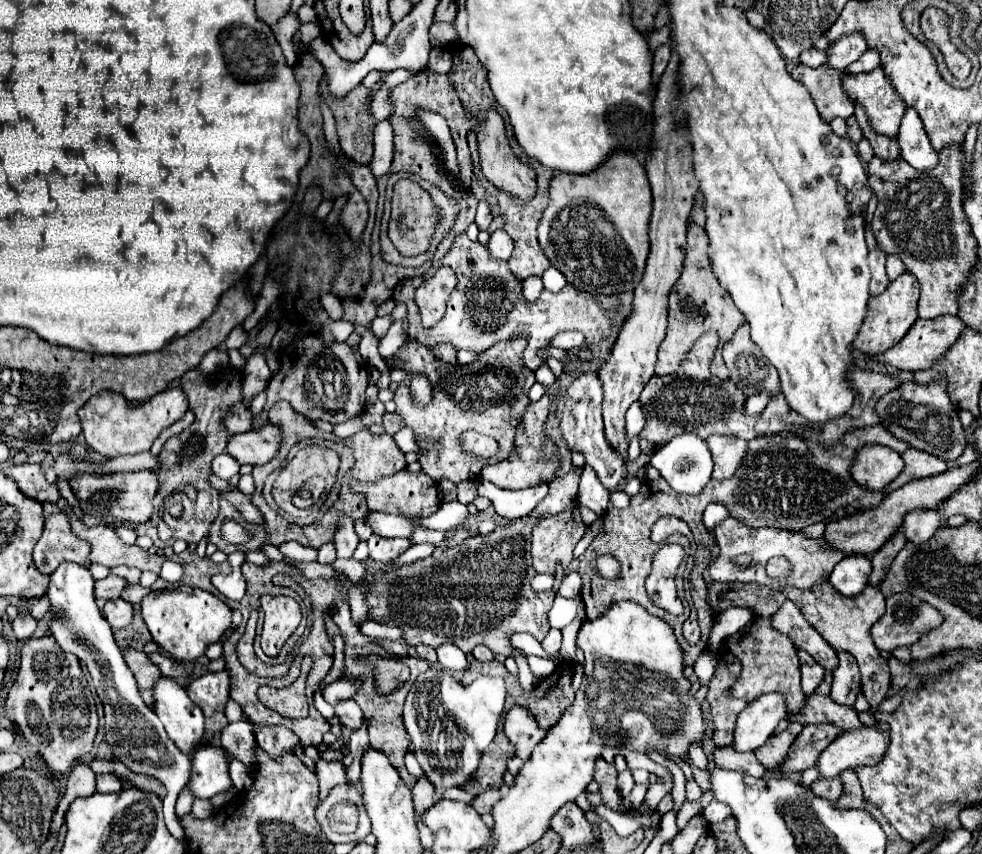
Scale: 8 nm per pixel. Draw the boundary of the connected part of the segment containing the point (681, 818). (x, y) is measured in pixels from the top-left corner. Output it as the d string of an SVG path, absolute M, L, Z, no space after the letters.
M704 792L704 794L702 794L702 798L700 798L700 800L696 800L696 802L686 800L686 802L682 804L680 812L678 812L678 828L684 828L684 826L686 826L686 822L688 822L690 818L694 818L694 816L702 814L702 810L704 810L712 800L714 800L712 792Z

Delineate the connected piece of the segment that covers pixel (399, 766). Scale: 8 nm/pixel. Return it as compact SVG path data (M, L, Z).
M378 644L344 646L344 672L342 672L342 678L350 678L350 676L354 676L354 678L360 678L360 680L362 680L360 686L358 686L358 690L356 690L356 694L352 696L352 700L362 708L362 712L364 712L364 720L368 722L370 746L372 746L374 750L378 750L378 752L384 752L384 756L390 760L390 764L398 770L398 774L400 774L400 778L404 780L404 784L406 784L408 788L414 788L416 778L410 776L408 770L406 770L406 766L404 766L404 756L406 756L406 752L408 752L410 738L408 738L408 732L404 730L404 724L402 724L402 706L404 706L404 698L406 698L410 686L414 684L416 676L422 674L422 672L426 672L428 664L426 664L422 658L408 656L408 660L404 660L404 662L406 662L408 668L410 668L410 680L408 680L402 688L398 688L396 692L392 692L390 696L380 696L380 694L376 694L376 688L374 688L374 684L372 684L372 678L370 678L370 676L364 676L364 670L366 670L368 666L356 664L356 668L354 668L354 666L348 668L348 656L356 656L356 654L358 654L358 656L364 656L364 654L380 654L380 656L384 656L384 658L392 658L392 656L390 656L382 646L378 646Z

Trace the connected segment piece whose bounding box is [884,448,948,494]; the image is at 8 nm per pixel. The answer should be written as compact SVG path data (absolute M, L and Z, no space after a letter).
M906 450L902 454L904 462L906 462L906 468L904 472L884 490L886 494L890 494L892 490L912 482L914 478L928 478L928 476L938 476L938 474L944 474L948 470L948 464L928 452L920 452L920 450Z

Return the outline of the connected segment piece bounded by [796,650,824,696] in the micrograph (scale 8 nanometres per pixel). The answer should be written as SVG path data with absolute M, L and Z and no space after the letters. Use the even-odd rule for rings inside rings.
M796 650L802 664L802 690L806 696L812 696L820 682L824 680L824 668L804 650Z

